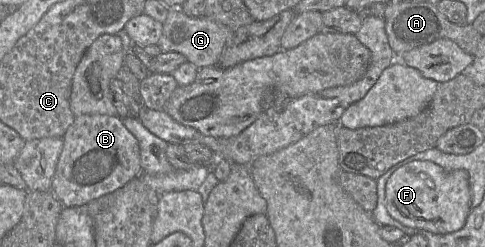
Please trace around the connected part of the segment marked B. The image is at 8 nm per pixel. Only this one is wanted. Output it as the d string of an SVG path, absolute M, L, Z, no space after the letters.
M84 114L76 116L63 136L63 148L53 176L51 191L63 207L79 207L123 187L142 172L137 139L118 115Z

